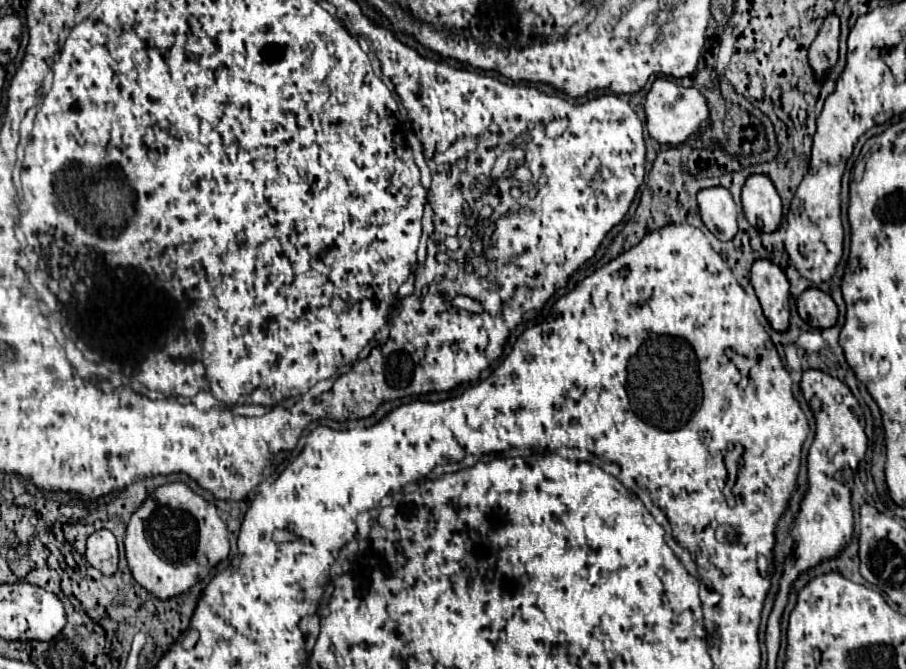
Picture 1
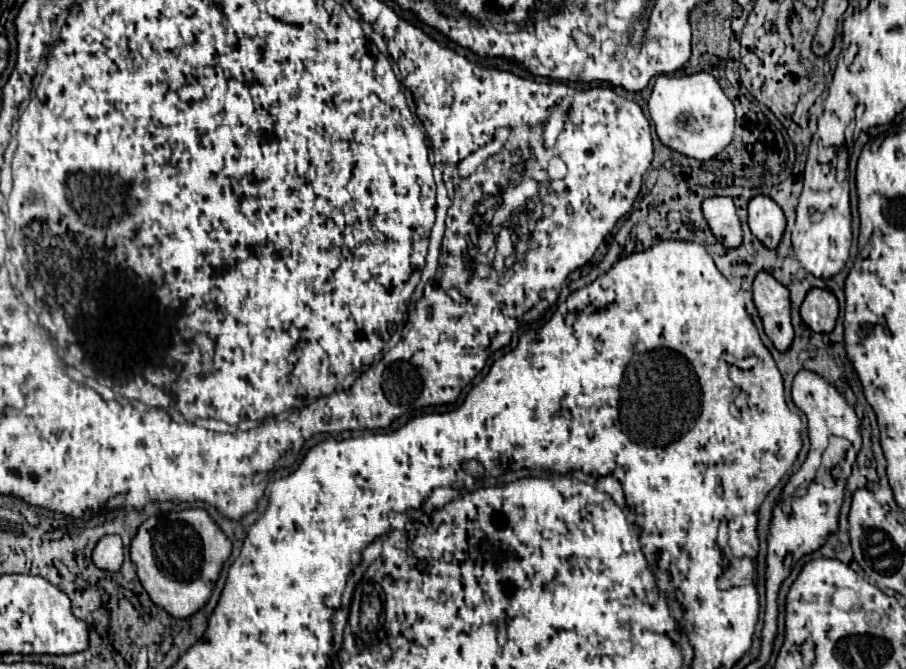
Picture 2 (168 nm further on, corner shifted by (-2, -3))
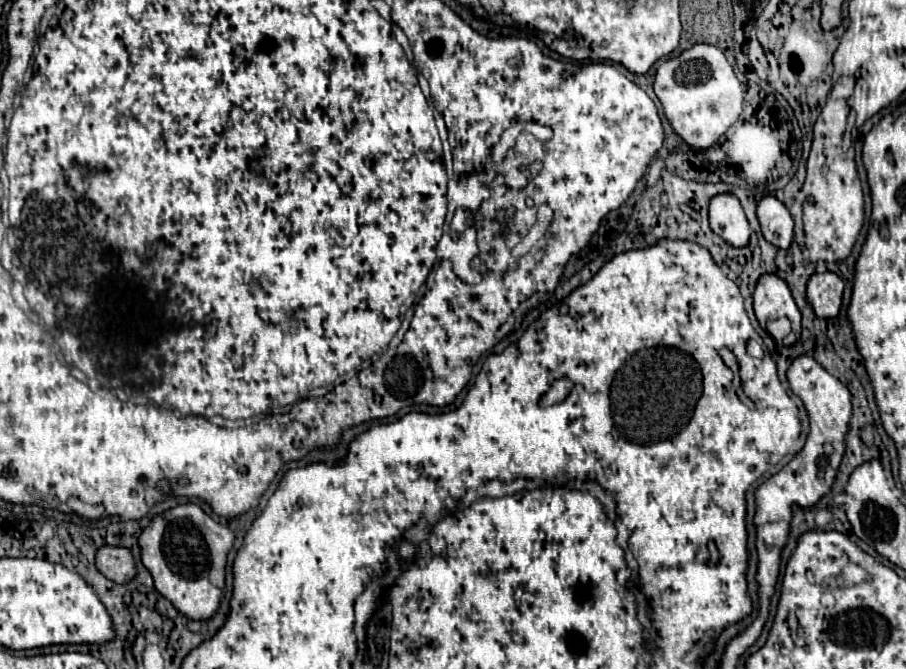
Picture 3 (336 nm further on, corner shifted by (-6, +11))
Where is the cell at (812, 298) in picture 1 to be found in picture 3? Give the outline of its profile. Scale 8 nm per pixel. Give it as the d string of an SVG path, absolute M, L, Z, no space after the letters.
M833 272L813 274L807 282L807 302L819 318L835 318L841 308L843 280Z

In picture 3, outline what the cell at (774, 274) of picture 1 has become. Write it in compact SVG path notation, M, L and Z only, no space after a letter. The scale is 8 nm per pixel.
M763 274L753 292L753 308L761 326L769 318L787 316L791 320L791 332L781 340L781 346L793 346L801 336L801 314L795 306L789 286L775 274Z

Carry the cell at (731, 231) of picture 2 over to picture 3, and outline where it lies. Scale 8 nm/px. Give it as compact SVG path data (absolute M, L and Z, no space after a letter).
M719 194L709 206L711 230L721 236L727 244L743 248L749 244L749 222L739 200L733 194Z

